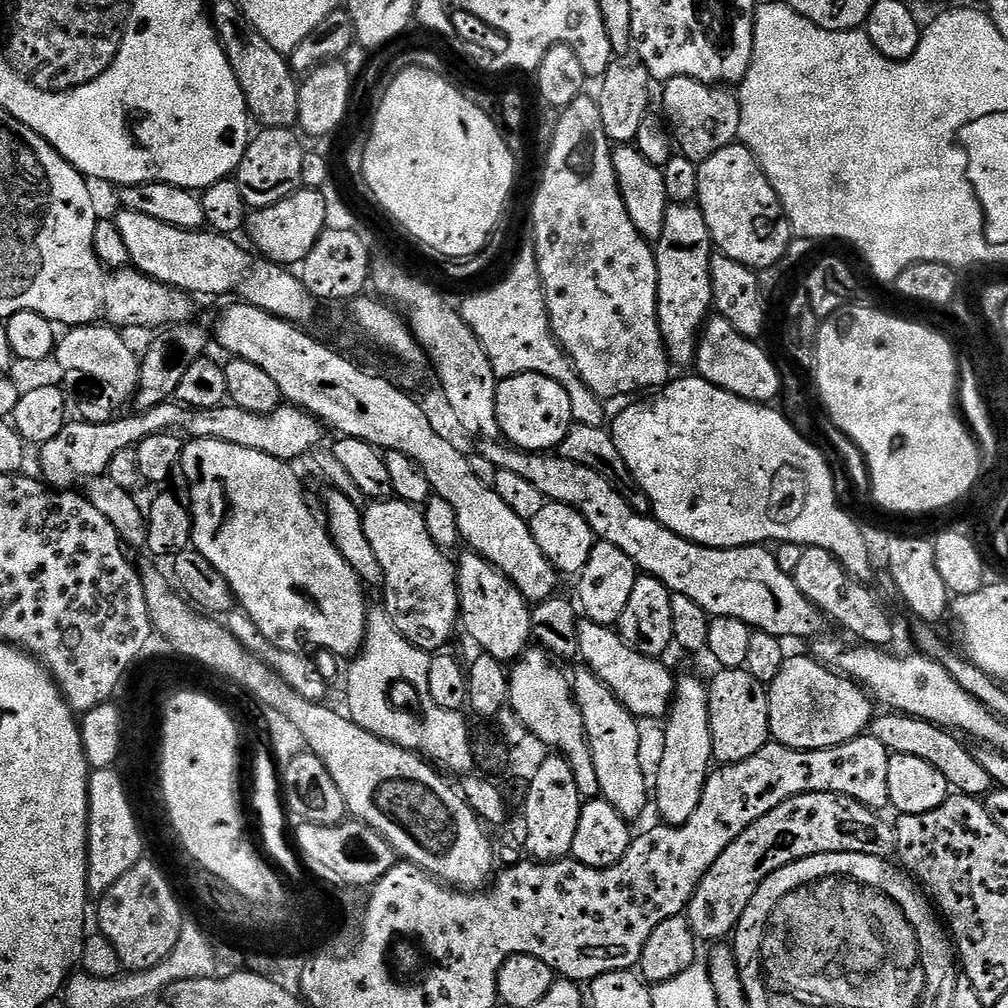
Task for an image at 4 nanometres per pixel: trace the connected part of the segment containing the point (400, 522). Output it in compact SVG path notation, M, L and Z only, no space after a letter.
M389 498L369 503L363 509L364 533L366 542L374 549L378 558L378 566L384 571L384 600L382 607L388 612L388 617L394 626L415 648L423 652L436 654L452 636L452 631L458 628L460 614L460 592L456 589L456 568L447 560L445 553L430 538L430 530L426 530L423 511L417 505L407 504L405 500Z

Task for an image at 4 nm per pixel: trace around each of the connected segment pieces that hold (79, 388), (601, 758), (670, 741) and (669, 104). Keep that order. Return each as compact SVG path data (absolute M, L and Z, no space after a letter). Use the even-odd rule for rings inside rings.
M105 324L79 325L69 329L65 337L59 339L54 353L54 361L62 374L60 381L62 391L69 400L78 400L77 415L86 421L106 422L117 412L115 406L122 406L126 400L131 401L140 386L140 363L139 357L135 356L129 344L122 338L123 333L115 327Z
M579 666L570 672L572 697L576 699L582 714L584 733L590 746L590 758L594 760L594 771L598 774L600 796L624 820L635 822L647 808L650 808L650 780L644 777L644 764L640 761L640 728L637 717L632 715L586 666Z
M696 676L679 677L670 705L668 725L664 728L664 749L660 752L660 765L654 776L654 808L660 811L665 825L684 824L698 802L702 802L702 790L713 767L710 718L708 717L708 684Z
M689 76L667 81L664 88L663 119L679 155L700 165L710 154L718 154L726 146L737 143L740 125L740 102L735 91L724 86L704 84Z

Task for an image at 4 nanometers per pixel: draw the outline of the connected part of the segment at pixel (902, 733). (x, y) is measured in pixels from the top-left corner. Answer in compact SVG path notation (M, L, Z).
M889 711L884 715L888 716L877 715L873 719L870 735L878 738L878 742L882 742L882 746L886 746L889 753L897 756L910 754L914 758L922 758L922 762L930 762L930 766L934 766L934 770L938 770L938 774L946 778L949 789L955 790L961 796L984 798L993 791L994 785L990 774L986 774L982 766L978 766L971 751L967 747L964 749L949 729L939 728L936 724L920 720L916 716L905 716L899 712Z

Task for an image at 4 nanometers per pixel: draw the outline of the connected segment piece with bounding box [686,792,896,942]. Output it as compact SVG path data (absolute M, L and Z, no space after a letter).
M807 792L798 794L770 810L770 814L762 814L758 822L754 822L730 846L722 853L722 858L710 866L710 870L702 878L698 890L692 895L686 909L686 917L689 926L697 941L712 940L720 942L731 937L735 933L736 925L740 923L746 906L750 906L750 898L762 886L770 874L790 866L794 861L802 858L810 858L818 854L834 854L835 852L853 852L854 854L866 854L867 856L878 856L888 858L893 855L896 847L896 833L891 823L883 820L879 811L868 808L862 802L858 802L849 796L834 794L833 792Z

